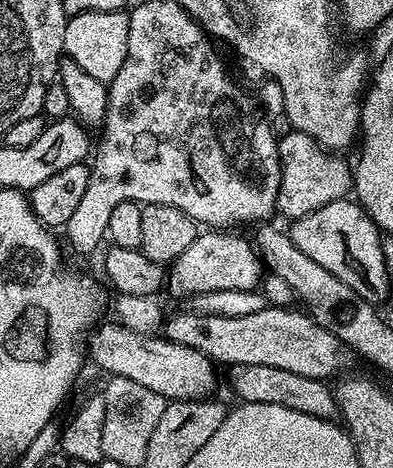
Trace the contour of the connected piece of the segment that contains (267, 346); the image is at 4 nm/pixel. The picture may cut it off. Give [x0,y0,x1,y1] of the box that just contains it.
[164,305,351,381]

